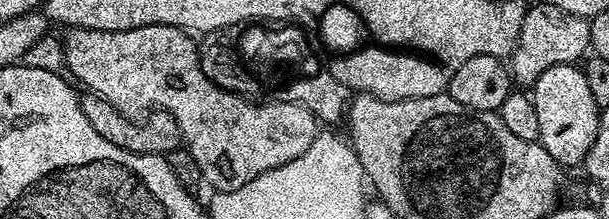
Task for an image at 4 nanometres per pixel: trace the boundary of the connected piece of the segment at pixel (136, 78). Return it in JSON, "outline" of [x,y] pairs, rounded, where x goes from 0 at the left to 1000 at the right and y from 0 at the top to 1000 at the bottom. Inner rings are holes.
{"outline":[[[261,110],[230,119],[223,137],[202,146],[118,128],[107,155],[108,187],[102,201],[102,256],[108,269],[107,324],[130,388],[135,379],[141,411],[176,457],[192,511],[202,511],[205,530],[227,539],[251,493],[279,511],[296,575],[302,671],[315,703],[315,721],[322,721],[322,758],[328,758],[332,817],[340,845],[346,840],[346,863],[379,877],[414,831],[414,813],[427,813],[427,795],[440,776],[453,776],[453,758],[466,758],[493,721],[493,703],[499,703],[499,685],[512,667],[516,626],[525,598],[524,553],[499,484],[442,466],[409,475],[401,443],[356,402],[338,352],[337,320],[325,297],[327,205],[320,187],[319,205],[312,187],[317,178],[296,128]]]}

